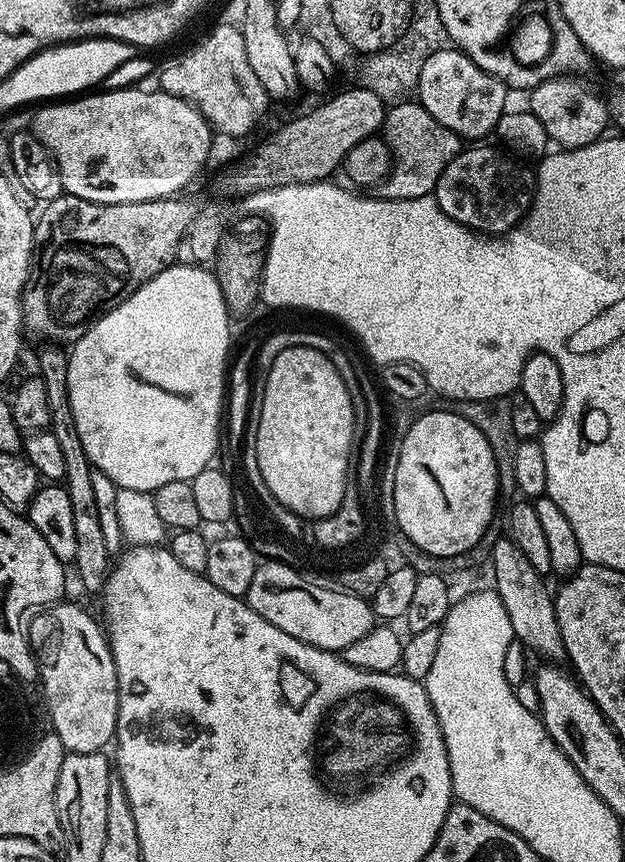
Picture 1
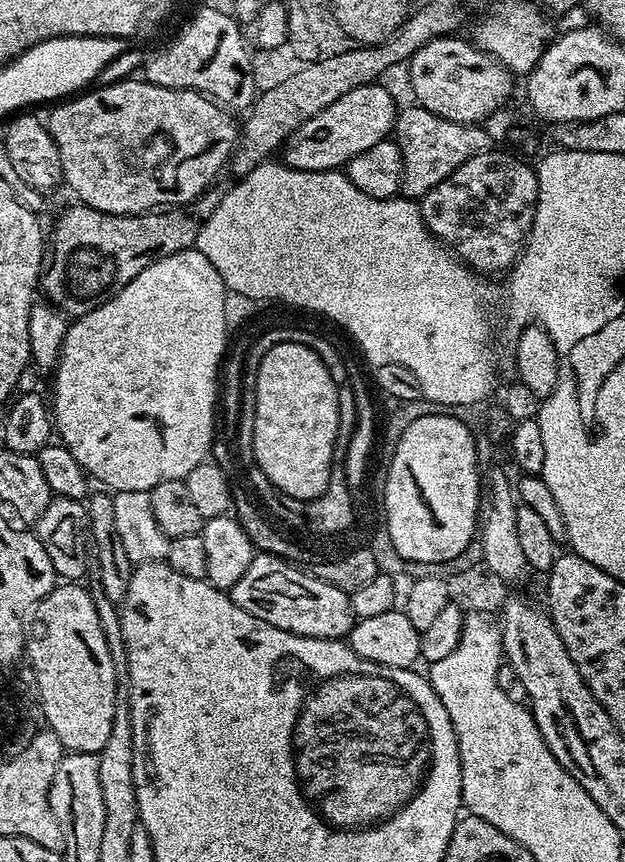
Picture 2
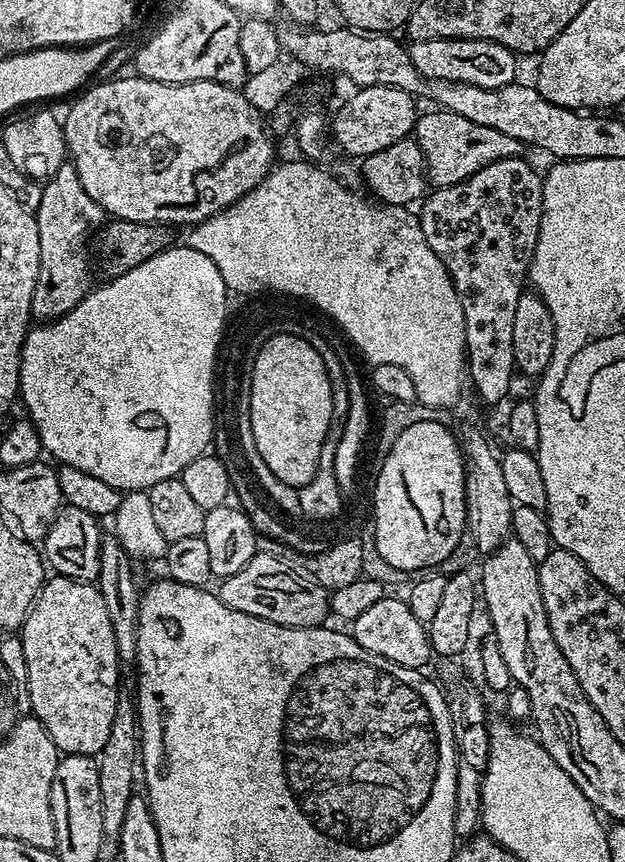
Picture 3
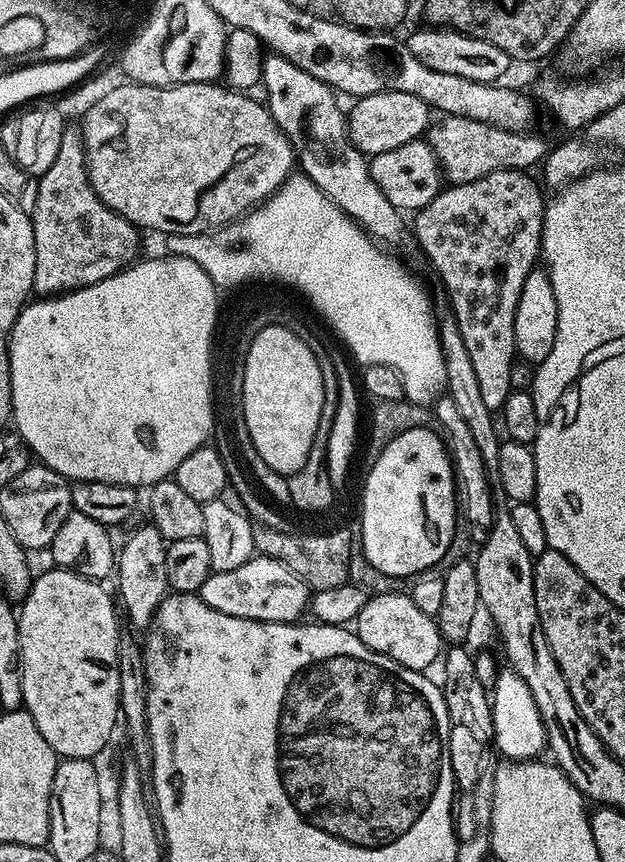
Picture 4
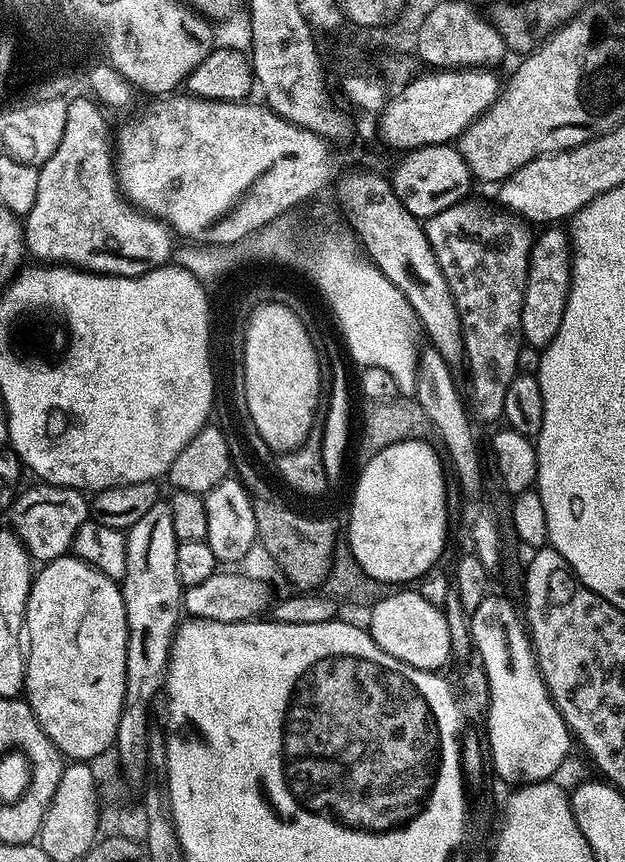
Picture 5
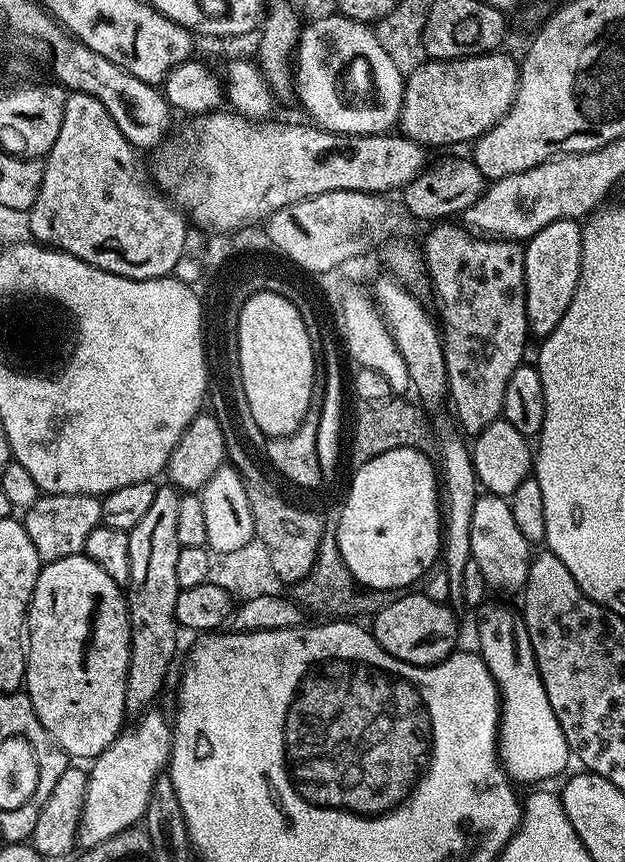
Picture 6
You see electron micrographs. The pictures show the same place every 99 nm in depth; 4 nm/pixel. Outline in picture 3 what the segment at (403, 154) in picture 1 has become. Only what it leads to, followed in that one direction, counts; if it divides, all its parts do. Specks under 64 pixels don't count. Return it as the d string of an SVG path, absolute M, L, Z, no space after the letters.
M431 111L425 116L424 113L417 115L414 139L424 155L427 179L433 189L454 186L482 170L482 166L490 166L490 162L521 155L522 146L518 138L510 138L510 134L490 130L490 126L478 126L478 122L470 122L470 118L462 118L462 114Z

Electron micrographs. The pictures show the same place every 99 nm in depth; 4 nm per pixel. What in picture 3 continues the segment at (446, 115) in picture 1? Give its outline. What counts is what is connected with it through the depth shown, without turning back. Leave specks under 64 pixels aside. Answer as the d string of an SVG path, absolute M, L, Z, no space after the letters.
M427 40L413 43L408 53L418 74L426 80L453 80L459 84L501 88L517 79L517 53L489 40Z

